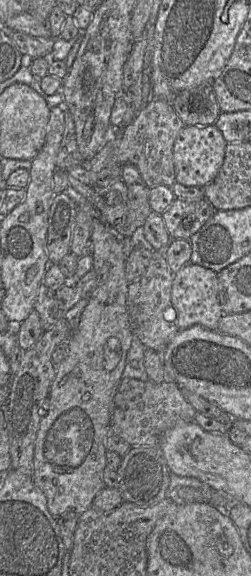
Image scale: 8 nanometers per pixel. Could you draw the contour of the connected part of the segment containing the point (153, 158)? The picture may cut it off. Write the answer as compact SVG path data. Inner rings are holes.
M151 98L124 128L113 128L106 144L90 160L81 163L100 179L119 178L127 163L133 164L141 175L142 182L148 187L165 185L172 187L176 183L176 171L173 160L173 146L180 130L185 126L174 111L170 102Z

